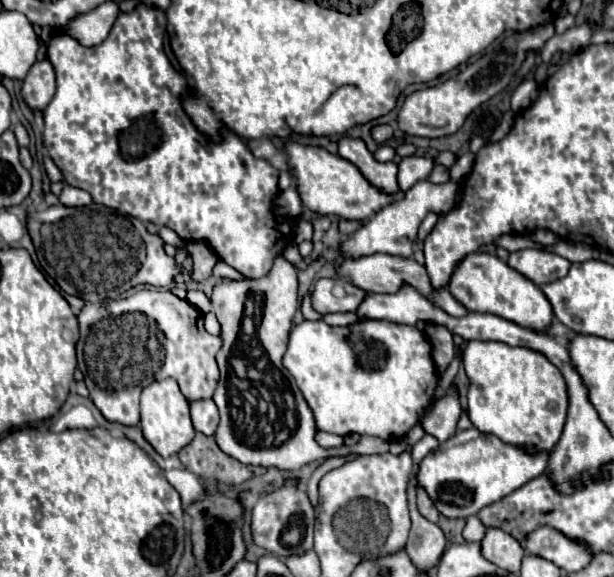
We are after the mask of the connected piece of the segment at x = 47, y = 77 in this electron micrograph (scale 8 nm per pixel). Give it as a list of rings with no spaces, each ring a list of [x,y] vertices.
[[[48,58],[34,62],[22,82],[22,96],[32,110],[44,110],[56,92],[54,66]]]

